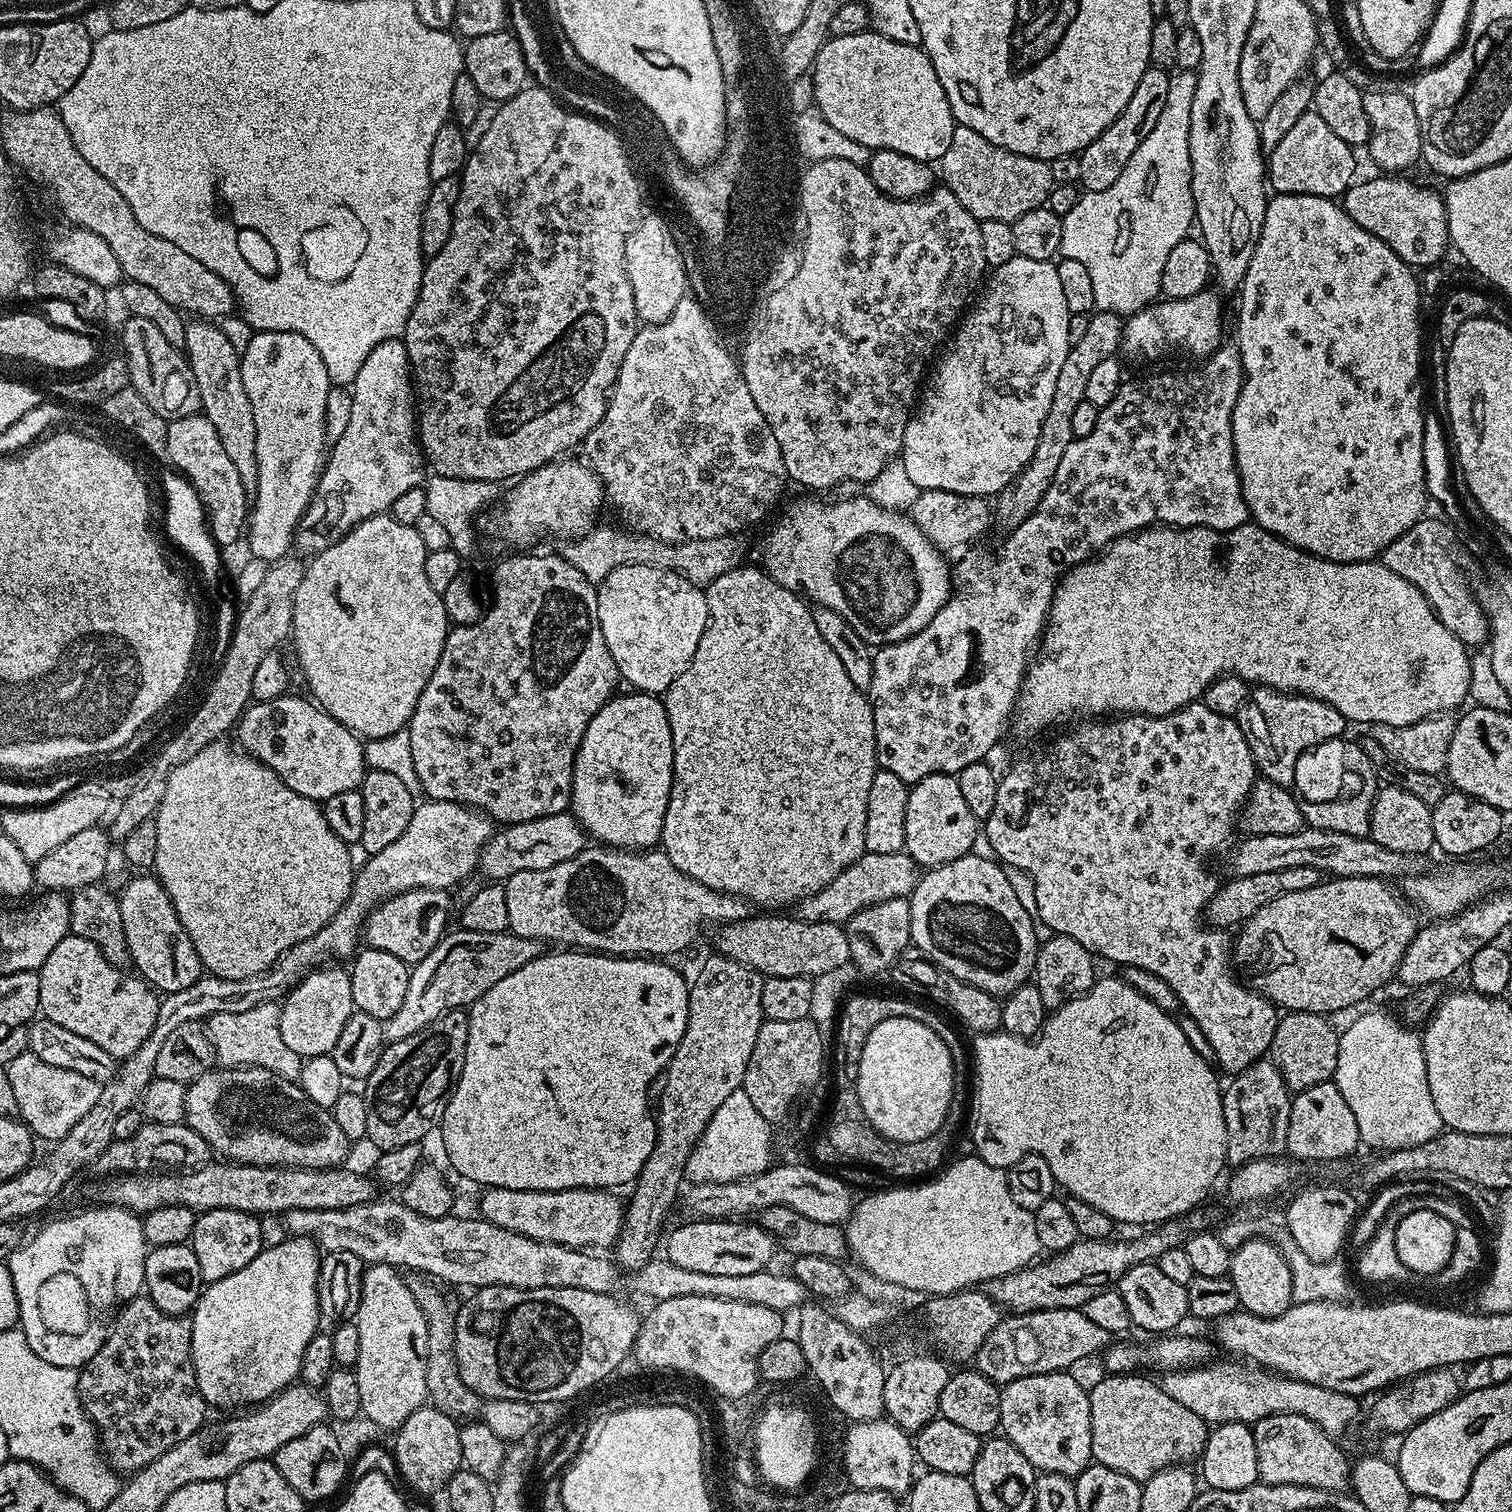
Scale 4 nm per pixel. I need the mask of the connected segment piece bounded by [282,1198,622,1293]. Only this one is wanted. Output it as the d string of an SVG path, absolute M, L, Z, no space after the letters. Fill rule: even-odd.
M377 1198L371 1204L350 1206L342 1210L290 1210L282 1216L292 1236L307 1236L325 1253L358 1254L358 1258L363 1260L365 1265L391 1264L393 1268L401 1270L413 1268L411 1270L413 1273L423 1274L437 1281L445 1280L448 1284L465 1284L468 1290L486 1286L514 1286L515 1288L573 1288L611 1293L612 1287L620 1280L621 1269L609 1257L609 1261L604 1257L607 1255L582 1248L567 1248L561 1244L538 1242L494 1226L483 1218L475 1219L467 1220L459 1214L442 1218L422 1218L396 1198L392 1200Z

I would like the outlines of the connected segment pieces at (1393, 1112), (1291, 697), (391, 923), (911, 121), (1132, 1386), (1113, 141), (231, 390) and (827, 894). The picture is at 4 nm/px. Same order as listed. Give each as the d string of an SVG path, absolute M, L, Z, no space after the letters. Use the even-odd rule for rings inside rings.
M1372 1010L1360 1015L1346 1030L1343 1029L1339 1040L1338 1066L1332 1079L1354 1113L1361 1143L1384 1152L1422 1145L1444 1130L1426 1077L1423 1041L1417 1033L1413 1033L1413 1029L1397 1020L1386 1012Z
M1263 686L1253 687L1249 691L1248 701L1246 706L1242 706L1238 719L1242 734L1246 734L1246 742L1254 754L1257 773L1263 779L1285 786L1291 786L1294 782L1294 766L1298 766L1298 758L1302 758L1302 754L1306 750L1327 740L1341 739L1345 735L1344 727L1349 727L1350 724L1350 721L1341 712L1334 710L1334 706L1330 706L1318 698L1297 696L1291 692L1277 692L1274 688Z
M415 888L382 902L364 923L363 943L370 948L386 950L386 954L394 954L394 958L409 966L422 962L449 931L452 900L448 896L451 895L443 888Z
M874 31L832 36L818 50L810 75L814 106L834 126L870 150L898 150L910 158L939 162L957 123L923 47L894 42Z
M1104 1374L1088 1394L1093 1461L1141 1482L1163 1468L1199 1461L1210 1431L1210 1425L1194 1410L1176 1402L1157 1381L1155 1384L1144 1376Z
M1149 66L1145 70L1130 102L1126 102L1126 110L1122 110L1122 114L1118 114L1118 118L1114 118L1114 122L1110 122L1110 126L1106 126L1106 130L1102 130L1102 134L1098 134L1098 138L1094 138L1094 142L1090 142L1090 146L1079 153L1082 174L1078 184L1084 192L1101 192L1106 190L1106 186L1114 186L1114 181L1122 175L1122 170L1126 170L1126 162L1130 162L1134 150L1138 150L1146 134L1154 130L1162 114L1169 87L1169 69Z
M203 318L193 319L188 324L182 351L188 357L190 370L194 370L202 415L214 422L214 430L218 430L218 438L222 441L226 454L230 454L230 462L234 462L234 470L238 470L238 478L242 478L246 494L250 498L255 497L258 486L256 427L254 410L250 410L250 398L246 395L246 386L242 386L240 352L230 344L230 339L226 338L215 323Z
M905 851L894 854L865 852L853 864L846 866L846 870L842 870L842 874L834 878L834 882L822 886L822 890L818 890L812 896L798 901L794 906L795 919L847 925L848 920L854 918L854 914L858 914L858 910L866 910L878 902L890 902L894 898L911 897L921 875L916 861Z

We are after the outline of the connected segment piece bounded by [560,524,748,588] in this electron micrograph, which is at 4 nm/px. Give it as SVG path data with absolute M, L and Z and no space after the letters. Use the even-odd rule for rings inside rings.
M602 524L587 535L565 541L560 554L592 584L599 585L611 571L622 565L653 565L655 568L673 569L680 572L687 581L707 588L714 579L739 567L748 548L740 536L719 536L712 539L690 539L684 543L666 543L649 535L633 533L617 528L614 530Z

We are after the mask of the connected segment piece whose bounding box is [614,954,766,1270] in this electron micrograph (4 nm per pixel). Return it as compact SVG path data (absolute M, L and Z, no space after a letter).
M712 954L700 973L691 977L686 1033L658 1080L660 1097L654 1100L654 1150L634 1181L632 1201L627 1201L624 1226L614 1245L614 1260L621 1269L641 1268L657 1255L656 1243L659 1240L661 1243L668 1207L675 1202L676 1195L678 1200L685 1187L686 1162L694 1146L710 1118L714 1118L714 1110L730 1094L741 1091L750 1054L754 1054L754 1042L758 1042L758 1030L766 1019L762 1010L764 981L765 977L750 970L750 966L719 954Z

